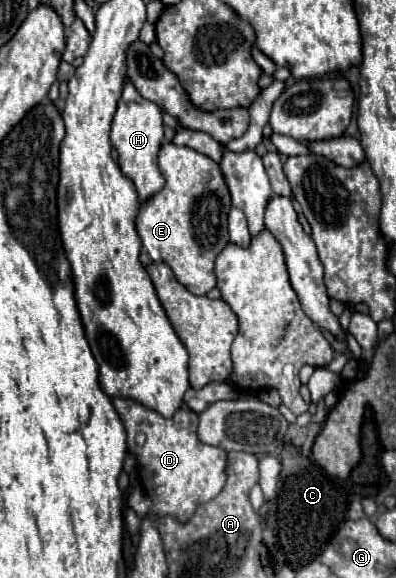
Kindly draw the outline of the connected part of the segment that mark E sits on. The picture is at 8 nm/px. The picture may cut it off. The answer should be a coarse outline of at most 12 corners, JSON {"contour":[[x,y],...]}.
{"contour":[[163,144],[139,206],[143,265],[215,288],[231,196],[209,156]]}

